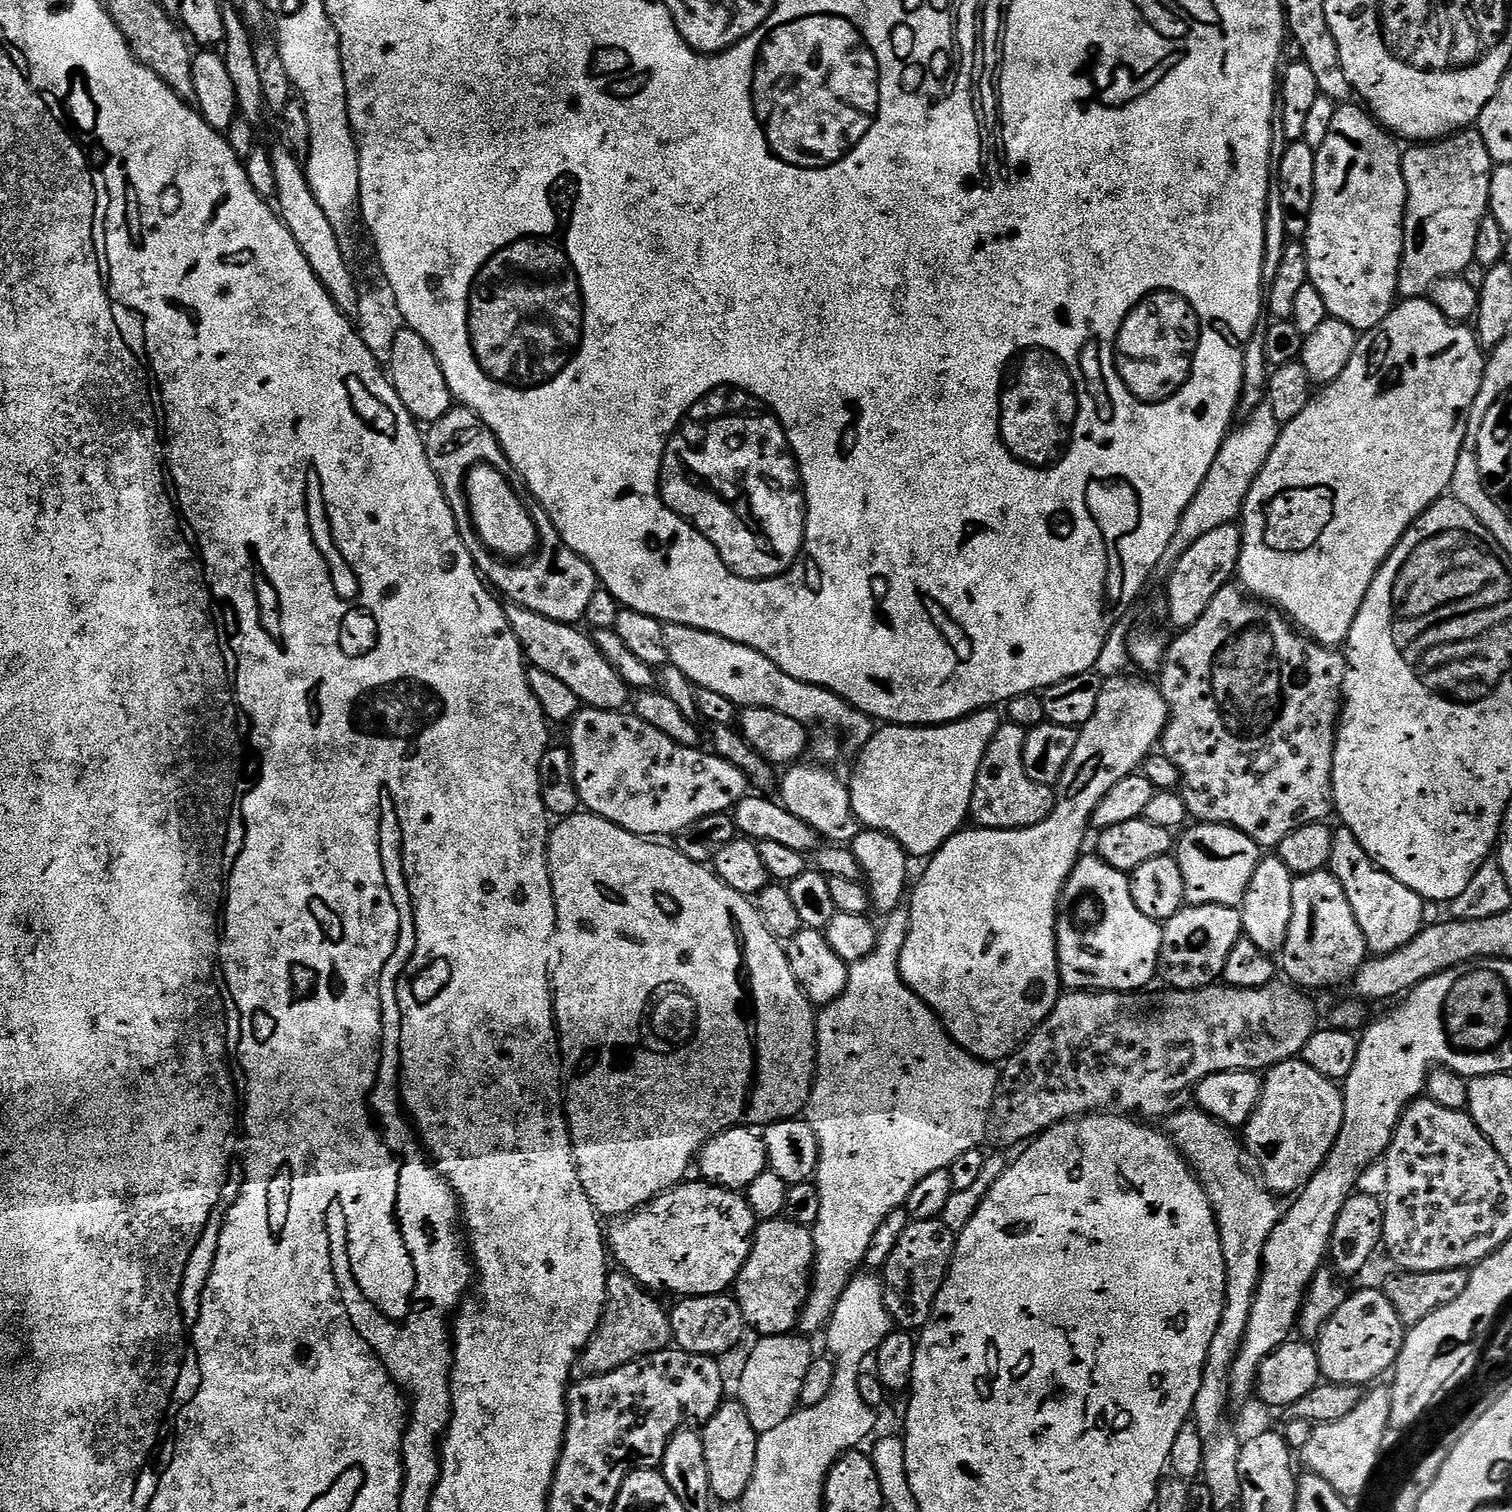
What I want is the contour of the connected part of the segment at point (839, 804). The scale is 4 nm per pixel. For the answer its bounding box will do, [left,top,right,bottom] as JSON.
[778,762,862,846]

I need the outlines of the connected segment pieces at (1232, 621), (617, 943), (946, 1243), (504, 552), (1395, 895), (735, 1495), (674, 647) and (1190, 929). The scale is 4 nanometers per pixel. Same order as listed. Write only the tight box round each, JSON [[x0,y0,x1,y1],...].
[[1158,586,1348,849],[548,810,817,1218],[882,1219,956,1330],[465,462,540,562],[1330,826,1424,953],[702,1399,758,1504],[664,624,872,746],[1162,904,1244,992]]

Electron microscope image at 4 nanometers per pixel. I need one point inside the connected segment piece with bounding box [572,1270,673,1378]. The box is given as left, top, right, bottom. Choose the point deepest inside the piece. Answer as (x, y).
(634, 1325)

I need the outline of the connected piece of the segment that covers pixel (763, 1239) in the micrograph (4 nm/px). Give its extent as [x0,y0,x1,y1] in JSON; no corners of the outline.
[734,1218,816,1336]

